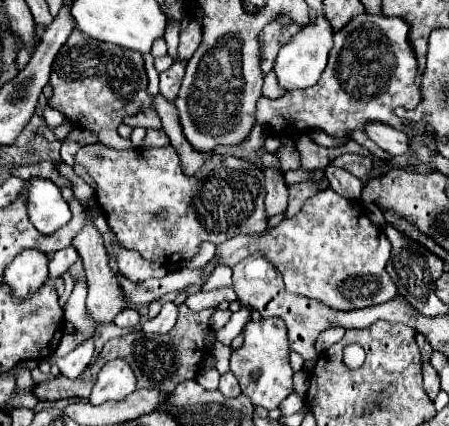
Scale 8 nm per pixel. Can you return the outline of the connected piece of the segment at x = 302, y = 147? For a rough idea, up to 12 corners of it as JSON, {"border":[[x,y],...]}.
{"border":[[297,135],[297,151],[305,169],[325,169],[343,153],[369,155],[355,141],[343,147],[321,147]]}

